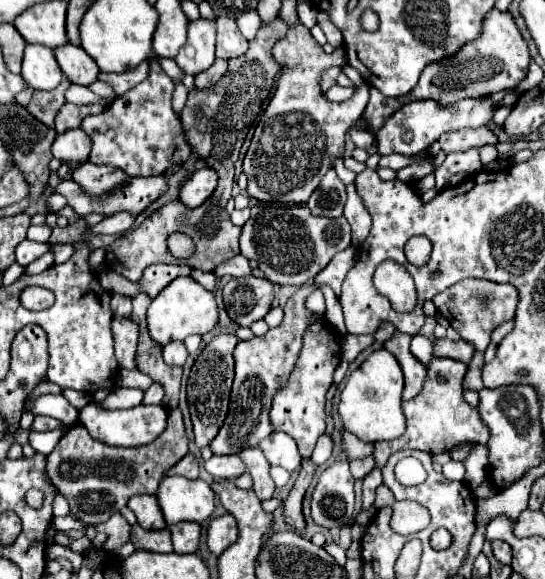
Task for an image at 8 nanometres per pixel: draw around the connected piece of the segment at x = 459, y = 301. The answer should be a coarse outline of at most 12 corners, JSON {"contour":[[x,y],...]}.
{"contour":[[466,279],[434,297],[474,345],[464,385],[480,391],[492,331],[514,319],[510,283]]}

